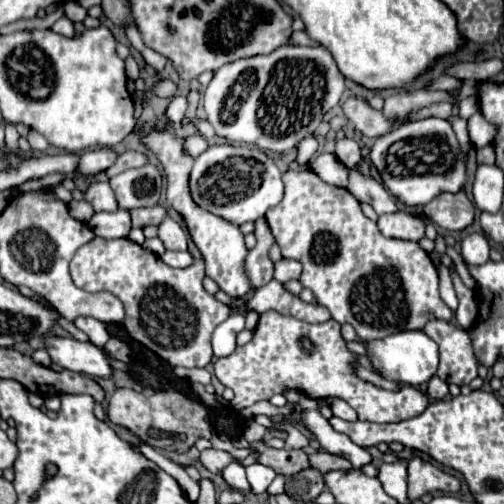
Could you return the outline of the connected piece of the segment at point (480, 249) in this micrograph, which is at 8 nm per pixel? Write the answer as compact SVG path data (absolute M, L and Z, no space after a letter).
M468 234L460 246L462 258L472 266L480 266L490 260L490 246L484 234Z

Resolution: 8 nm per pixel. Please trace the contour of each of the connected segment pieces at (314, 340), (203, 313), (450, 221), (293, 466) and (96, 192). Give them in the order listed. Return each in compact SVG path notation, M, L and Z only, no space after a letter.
M268 310L260 314L254 338L248 344L238 346L228 358L216 360L214 374L224 386L234 390L232 406L236 410L252 406L258 400L270 400L284 388L296 388L310 398L342 398L358 412L360 420L368 422L402 422L420 416L428 408L430 398L418 388L402 386L400 392L376 388L352 372L352 362L356 362L356 358L346 348L338 322L328 320L324 324L310 324Z
M94 238L74 254L70 274L86 292L110 292L120 298L126 310L126 332L170 366L204 368L212 360L212 332L230 316L230 308L204 290L202 260L194 260L188 268L170 268L160 256L128 238Z
M464 190L452 194L442 192L434 200L422 206L428 220L436 222L444 230L464 230L474 220L474 204L468 200Z
M264 440L250 442L250 452L256 452L260 464L272 468L276 474L282 476L294 476L310 466L306 450L276 450L266 446Z
M94 180L84 192L84 200L88 200L96 212L102 212L102 210L116 212L118 210L118 202L114 198L114 192L108 180Z

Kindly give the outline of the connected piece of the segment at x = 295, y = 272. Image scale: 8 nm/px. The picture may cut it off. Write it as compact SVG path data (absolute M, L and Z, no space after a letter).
M278 260L274 264L274 278L278 282L288 282L288 280L298 280L302 274L302 264L296 260Z

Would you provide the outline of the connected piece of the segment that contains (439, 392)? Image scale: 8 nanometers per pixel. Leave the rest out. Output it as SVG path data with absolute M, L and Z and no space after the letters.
M434 376L428 382L428 396L434 398L434 400L444 400L448 396L448 384L442 382L438 376Z

